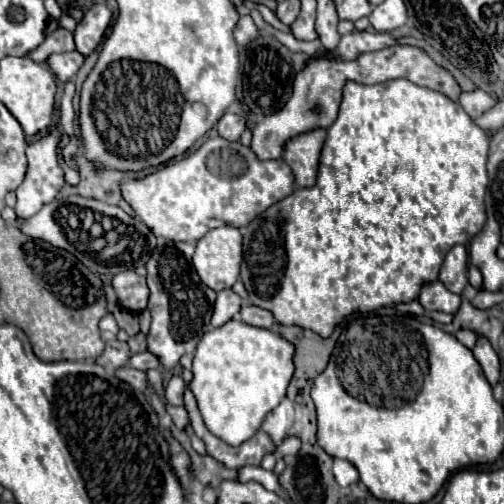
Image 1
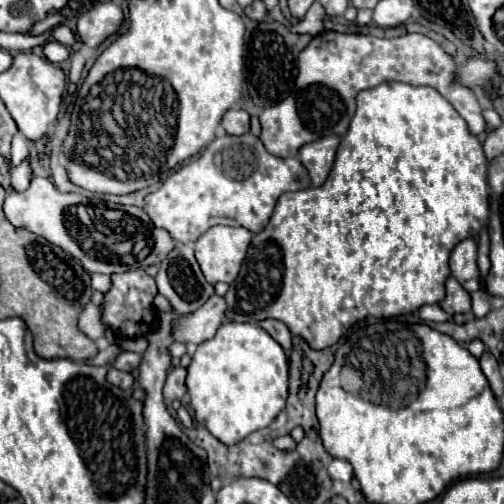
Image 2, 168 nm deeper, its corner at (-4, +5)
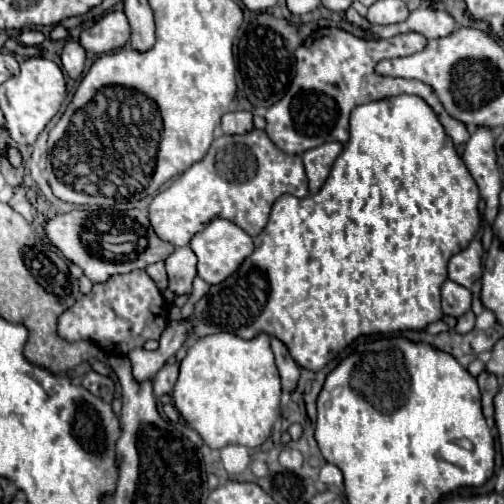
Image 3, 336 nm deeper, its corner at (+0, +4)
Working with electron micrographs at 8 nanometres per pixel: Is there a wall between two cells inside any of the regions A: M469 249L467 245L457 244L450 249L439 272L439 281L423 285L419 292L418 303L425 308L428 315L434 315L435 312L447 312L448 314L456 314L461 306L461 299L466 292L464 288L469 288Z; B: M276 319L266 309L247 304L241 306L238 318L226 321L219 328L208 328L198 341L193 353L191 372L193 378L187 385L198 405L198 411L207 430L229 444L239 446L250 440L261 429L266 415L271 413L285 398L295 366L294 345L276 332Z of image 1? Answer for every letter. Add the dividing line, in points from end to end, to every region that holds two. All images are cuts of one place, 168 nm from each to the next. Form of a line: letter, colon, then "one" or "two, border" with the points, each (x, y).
A: two, border (439, 281), (451, 291), (461, 296)
B: two, border (238, 318), (249, 325), (275, 330)

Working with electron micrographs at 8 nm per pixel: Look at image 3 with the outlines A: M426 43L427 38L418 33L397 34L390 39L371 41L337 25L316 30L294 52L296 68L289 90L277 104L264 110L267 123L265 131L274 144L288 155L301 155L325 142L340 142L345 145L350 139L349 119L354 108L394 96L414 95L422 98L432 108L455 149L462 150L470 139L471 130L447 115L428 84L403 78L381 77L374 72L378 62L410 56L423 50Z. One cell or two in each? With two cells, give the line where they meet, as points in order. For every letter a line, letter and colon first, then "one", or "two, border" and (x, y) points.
A: one

